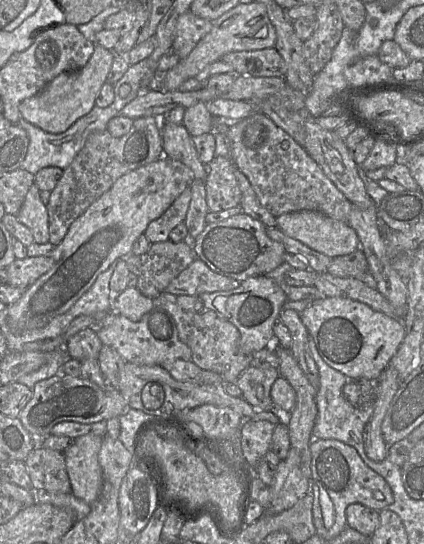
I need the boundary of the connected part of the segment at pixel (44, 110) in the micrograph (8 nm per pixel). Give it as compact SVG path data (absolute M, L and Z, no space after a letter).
M96 45L85 66L78 70L60 74L36 95L24 99L19 104L22 118L48 133L60 134L65 132L74 122L89 113L95 106L100 89L107 81L114 57L114 51Z

